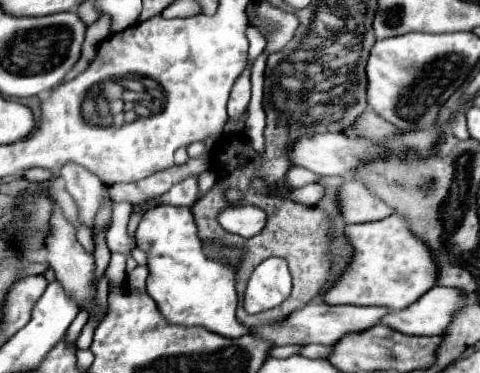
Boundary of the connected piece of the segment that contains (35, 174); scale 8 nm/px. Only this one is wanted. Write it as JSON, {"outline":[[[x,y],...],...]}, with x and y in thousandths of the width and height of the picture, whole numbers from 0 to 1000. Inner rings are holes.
{"outline":[[[67,450],[50,461],[50,475],[65,488],[88,488],[113,480],[115,472],[100,456],[88,450]]]}

